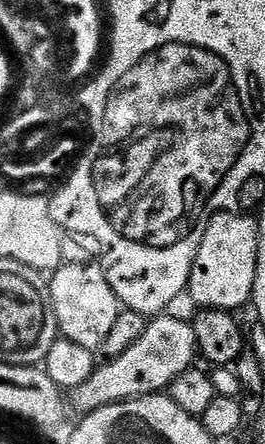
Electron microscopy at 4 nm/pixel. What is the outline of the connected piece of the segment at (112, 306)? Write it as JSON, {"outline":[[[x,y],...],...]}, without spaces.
{"outline":[[[68,262],[50,275],[49,285],[51,307],[60,335],[73,340],[73,344],[81,344],[81,348],[98,351],[105,336],[109,336],[121,309],[113,288],[109,288],[102,265]]]}

